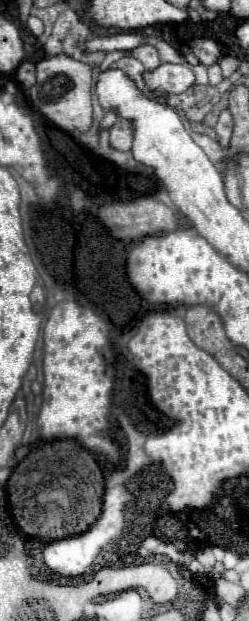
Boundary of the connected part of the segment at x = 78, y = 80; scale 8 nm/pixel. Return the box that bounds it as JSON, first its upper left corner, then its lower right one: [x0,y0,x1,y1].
[29,56,93,132]

